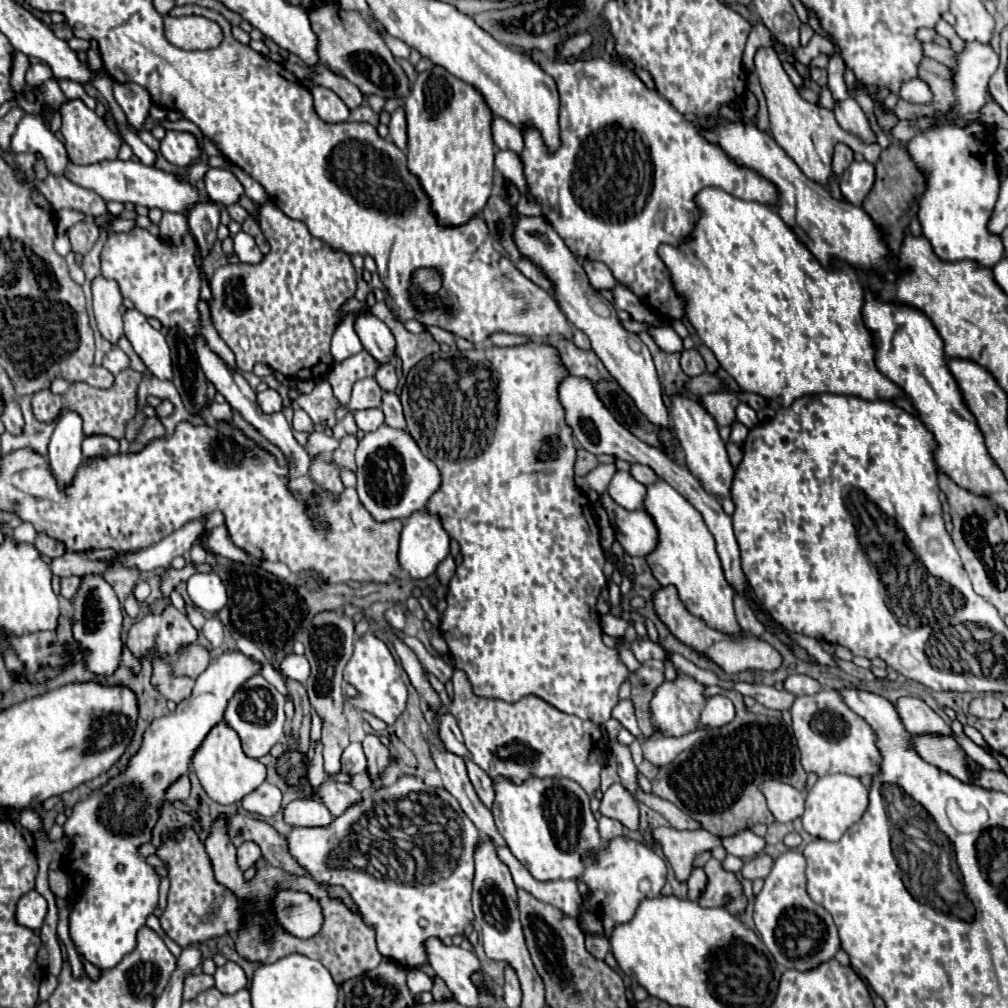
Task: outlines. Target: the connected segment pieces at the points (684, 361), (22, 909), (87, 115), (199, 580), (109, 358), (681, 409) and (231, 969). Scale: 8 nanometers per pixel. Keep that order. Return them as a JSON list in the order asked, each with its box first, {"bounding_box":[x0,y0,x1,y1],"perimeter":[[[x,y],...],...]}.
[{"bounding_box":[680,349,706,377],"perimeter":[[[696,349],[682,351],[680,365],[682,365],[682,371],[684,371],[688,377],[696,377],[696,375],[702,375],[702,373],[706,371],[706,363],[704,363],[702,355],[700,355]]]},{"bounding_box":[16,891,46,931],"perimeter":[[[30,891],[20,897],[16,907],[16,921],[28,929],[38,931],[46,917],[46,899],[38,891]]]},{"bounding_box":[60,99,122,165],"perimeter":[[[76,99],[76,103],[64,103],[60,111],[62,111],[62,135],[66,139],[66,151],[72,163],[94,165],[100,161],[114,161],[118,157],[118,151],[122,147],[120,137],[92,109],[88,109],[82,99]]]},{"bounding_box":[188,573,228,613],"perimeter":[[[216,573],[192,575],[188,579],[188,595],[198,607],[202,607],[204,611],[210,611],[210,613],[220,611],[228,601],[226,587]]]},{"bounding_box":[102,347,128,375],"perimeter":[[[112,347],[112,349],[104,355],[102,367],[106,367],[110,373],[114,373],[114,375],[116,375],[118,371],[122,371],[122,369],[126,369],[126,367],[128,367],[128,357],[126,357],[126,353],[124,353],[122,349]]]},{"bounding_box":[670,393,734,495],"perimeter":[[[680,393],[670,397],[670,417],[672,417],[674,433],[686,455],[686,465],[688,465],[688,469],[692,469],[692,475],[696,479],[700,479],[700,483],[704,485],[704,489],[708,489],[708,493],[726,495],[732,485],[734,467],[728,461],[728,453],[726,453],[724,441],[720,439],[714,417],[696,399],[684,397]]]},{"bounding_box":[214,961,246,995],"perimeter":[[[232,961],[218,967],[216,973],[214,973],[214,979],[216,979],[216,989],[224,995],[234,995],[234,993],[238,993],[240,989],[246,987],[244,971]]]}]

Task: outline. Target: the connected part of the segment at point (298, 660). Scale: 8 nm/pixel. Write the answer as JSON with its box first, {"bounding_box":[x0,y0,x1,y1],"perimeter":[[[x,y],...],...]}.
{"bounding_box":[280,653,310,685],"perimeter":[[[290,653],[288,657],[284,657],[284,661],[280,663],[280,673],[286,677],[286,679],[292,679],[292,681],[298,681],[304,685],[304,681],[308,679],[310,675],[310,665],[306,661],[304,655],[296,655],[296,653]]]}

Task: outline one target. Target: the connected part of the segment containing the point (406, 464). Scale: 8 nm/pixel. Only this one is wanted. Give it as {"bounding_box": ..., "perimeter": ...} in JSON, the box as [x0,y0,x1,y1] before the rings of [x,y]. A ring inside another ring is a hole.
{"bounding_box":[356,425,440,521],"perimeter":[[[388,425],[366,433],[356,449],[356,491],[360,503],[376,521],[408,519],[412,513],[426,509],[428,499],[440,489],[440,471],[416,445],[416,441],[400,429]]]}

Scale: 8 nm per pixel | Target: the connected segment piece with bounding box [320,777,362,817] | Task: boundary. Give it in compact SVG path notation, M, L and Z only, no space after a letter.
M332 777L324 781L320 795L322 795L322 803L330 809L330 813L334 817L344 813L344 809L348 809L348 805L356 805L356 801L360 801L360 797L362 797L362 793L358 793L352 785L336 783Z

